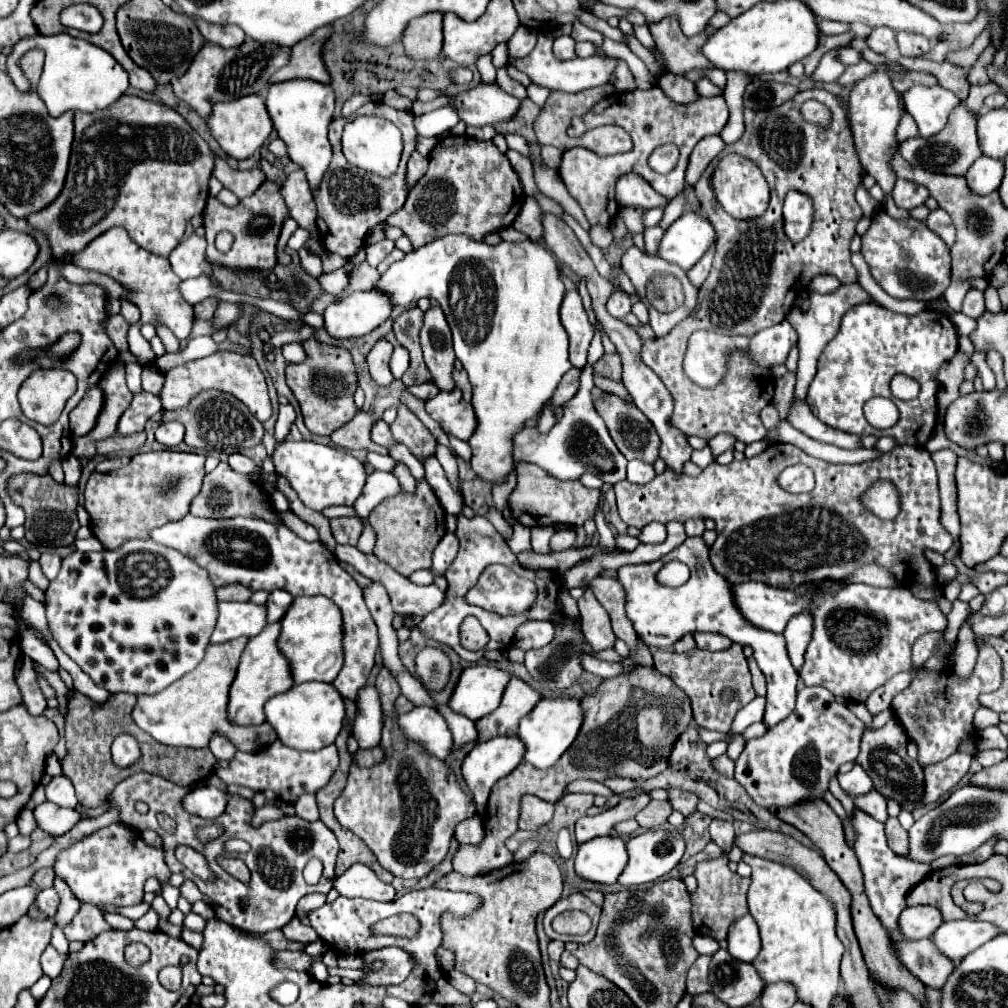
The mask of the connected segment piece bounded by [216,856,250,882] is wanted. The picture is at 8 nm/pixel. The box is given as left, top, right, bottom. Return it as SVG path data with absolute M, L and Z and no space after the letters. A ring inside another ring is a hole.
M218 856L216 862L236 880L240 882L248 882L250 880L250 870L246 868L246 864L240 858L228 858L228 856Z

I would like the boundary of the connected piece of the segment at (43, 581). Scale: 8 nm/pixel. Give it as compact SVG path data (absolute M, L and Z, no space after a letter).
M31 561L29 563L28 579L43 591L45 591L49 586L49 580L43 574L37 561Z

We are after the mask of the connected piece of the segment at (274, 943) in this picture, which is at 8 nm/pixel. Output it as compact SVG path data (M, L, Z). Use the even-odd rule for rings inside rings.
M281 930L266 932L266 934L264 934L264 938L266 938L266 940L268 940L268 944L276 950L302 950L302 948L304 948L304 944L298 944L298 942L288 944L288 942L284 940L284 935Z

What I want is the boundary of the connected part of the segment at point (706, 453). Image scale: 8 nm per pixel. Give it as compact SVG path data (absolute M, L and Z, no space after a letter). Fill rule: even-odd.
M706 446L702 450L694 450L692 452L692 462L698 464L700 468L706 468L708 464L712 464L712 452L710 452L710 448Z

